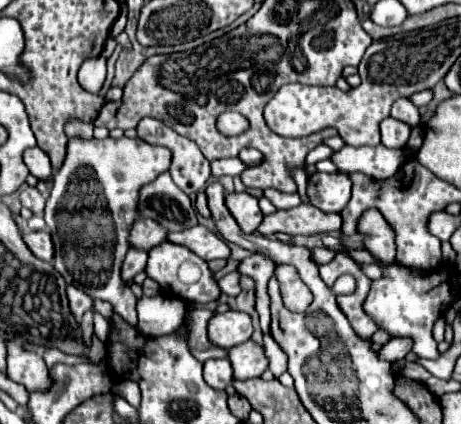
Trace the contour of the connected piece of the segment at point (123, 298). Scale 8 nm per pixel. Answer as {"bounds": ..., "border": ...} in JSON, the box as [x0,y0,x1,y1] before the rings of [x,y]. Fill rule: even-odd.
{"bounds":[44,138,172,326],"border":[[[70,138],[66,160],[54,174],[54,186],[46,200],[44,220],[56,246],[54,268],[68,284],[92,298],[110,302],[114,312],[132,326],[136,326],[136,296],[122,280],[120,268],[130,250],[130,228],[140,216],[138,192],[144,184],[166,172],[170,160],[172,152],[168,148],[146,144],[140,138]],[[78,184],[84,184],[84,190]]]}

